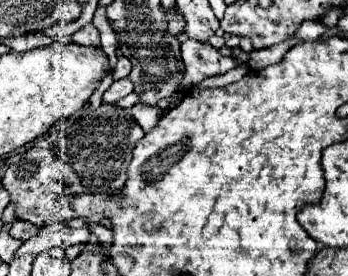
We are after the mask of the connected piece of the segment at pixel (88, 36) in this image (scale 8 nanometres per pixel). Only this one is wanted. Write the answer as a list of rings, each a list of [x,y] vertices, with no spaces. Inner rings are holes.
[[[92,24],[84,26],[84,28],[82,28],[80,32],[76,32],[72,38],[74,38],[74,42],[80,44],[80,46],[92,46],[92,48],[98,48],[98,46],[100,46],[100,34],[98,34],[98,30],[96,30]]]

